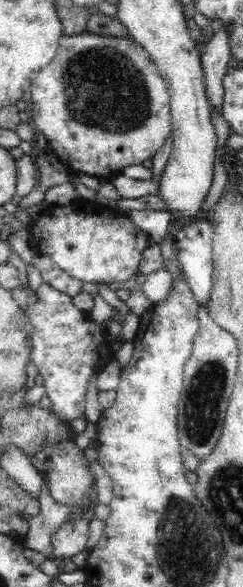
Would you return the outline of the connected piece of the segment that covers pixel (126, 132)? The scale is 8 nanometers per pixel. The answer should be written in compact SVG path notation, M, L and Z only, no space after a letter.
M79 34L79 36L63 36L61 44L57 48L57 56L53 58L53 62L45 68L41 68L41 72L37 74L37 78L31 84L31 92L27 96L33 102L33 114L29 118L33 118L33 124L37 126L39 132L45 134L47 142L49 142L49 152L55 154L67 168L69 172L77 172L77 174L87 174L99 180L113 180L117 176L123 174L125 168L129 166L139 166L143 164L147 158L153 158L161 146L165 146L167 138L171 136L171 110L169 110L169 90L167 90L167 82L163 80L157 64L153 62L153 58L149 56L149 52L139 46L133 40L115 40L115 38L97 38L91 34Z

